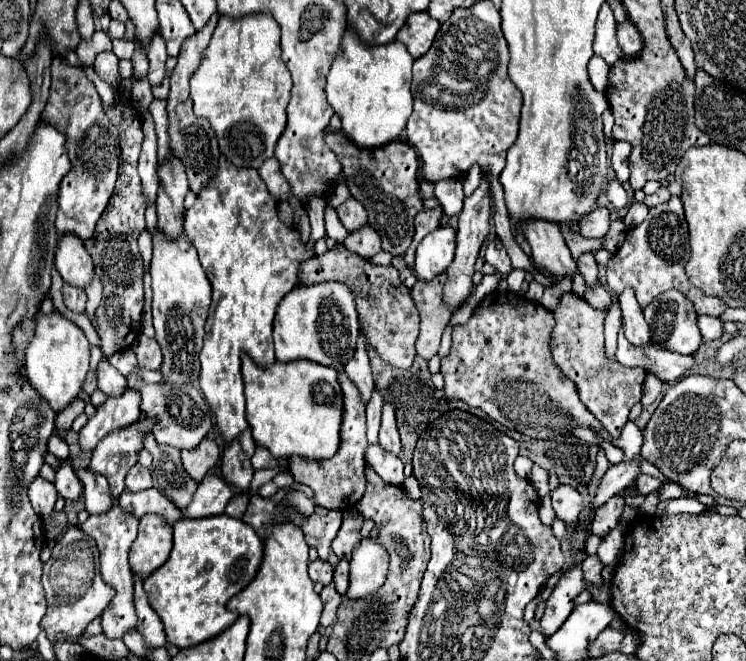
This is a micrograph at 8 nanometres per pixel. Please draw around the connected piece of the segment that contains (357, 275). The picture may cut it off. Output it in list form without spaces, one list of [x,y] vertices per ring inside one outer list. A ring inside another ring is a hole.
[[[335,245],[327,253],[307,259],[299,267],[301,285],[317,285],[325,281],[345,283],[353,291],[361,331],[369,347],[373,347],[385,363],[393,367],[409,369],[415,359],[415,339],[419,333],[419,311],[409,295],[409,289],[401,283],[399,271],[395,267],[381,267],[381,265],[367,263],[365,259],[347,251],[343,245]]]

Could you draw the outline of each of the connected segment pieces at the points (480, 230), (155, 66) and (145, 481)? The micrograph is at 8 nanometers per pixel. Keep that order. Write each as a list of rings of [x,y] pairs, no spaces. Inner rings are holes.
[[[483,179],[479,189],[465,199],[463,211],[459,213],[459,223],[457,223],[457,251],[453,263],[447,267],[447,283],[443,287],[443,303],[457,311],[461,303],[469,297],[473,289],[473,273],[475,273],[475,261],[479,257],[479,249],[489,235],[489,223],[491,223],[491,195],[489,195],[489,183]]]
[[[155,35],[151,45],[149,45],[149,51],[147,51],[147,57],[149,57],[149,83],[153,87],[161,85],[163,77],[165,77],[165,61],[167,61],[167,51],[165,51],[165,41],[161,35]]]
[[[135,463],[135,465],[129,469],[127,477],[125,477],[125,491],[135,493],[135,491],[145,491],[145,489],[149,489],[149,487],[153,487],[151,471],[145,469],[145,467],[141,467],[139,463]]]

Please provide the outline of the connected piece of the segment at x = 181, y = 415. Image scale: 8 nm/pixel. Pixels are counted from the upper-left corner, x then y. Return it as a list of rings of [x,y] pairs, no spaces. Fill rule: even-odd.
[[[137,371],[127,375],[129,385],[135,391],[141,391],[141,411],[145,411],[151,419],[157,419],[157,425],[151,429],[159,445],[171,445],[177,449],[193,449],[211,429],[211,409],[203,395],[193,385],[177,385],[177,383],[145,383]]]

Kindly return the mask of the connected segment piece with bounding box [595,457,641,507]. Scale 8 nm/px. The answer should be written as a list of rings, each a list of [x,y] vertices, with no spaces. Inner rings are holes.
[[[639,457],[631,459],[631,461],[621,461],[619,465],[611,465],[607,469],[607,473],[603,475],[601,483],[599,483],[595,507],[601,507],[607,499],[617,495],[621,489],[625,489],[627,485],[635,483],[637,475],[641,475],[641,461],[639,461]]]

